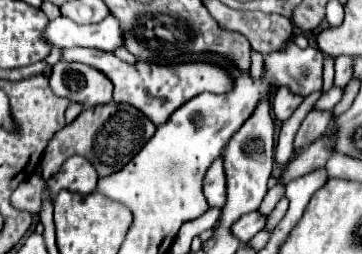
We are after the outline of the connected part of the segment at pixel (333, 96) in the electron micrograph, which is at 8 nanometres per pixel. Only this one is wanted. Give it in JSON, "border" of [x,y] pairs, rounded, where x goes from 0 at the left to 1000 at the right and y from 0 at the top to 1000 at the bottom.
{"border":[[[917,343],[901,374],[890,374],[878,398],[873,398],[873,429],[917,429],[950,374],[956,343]]]}

